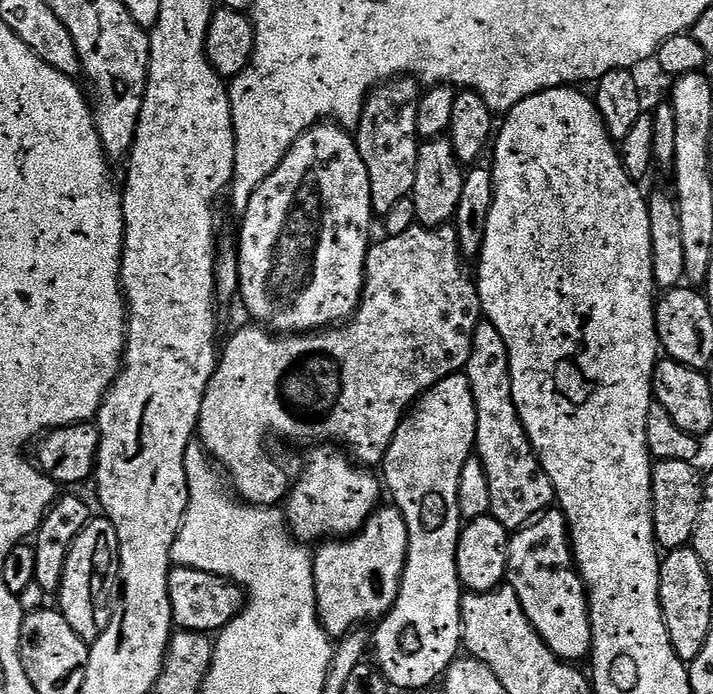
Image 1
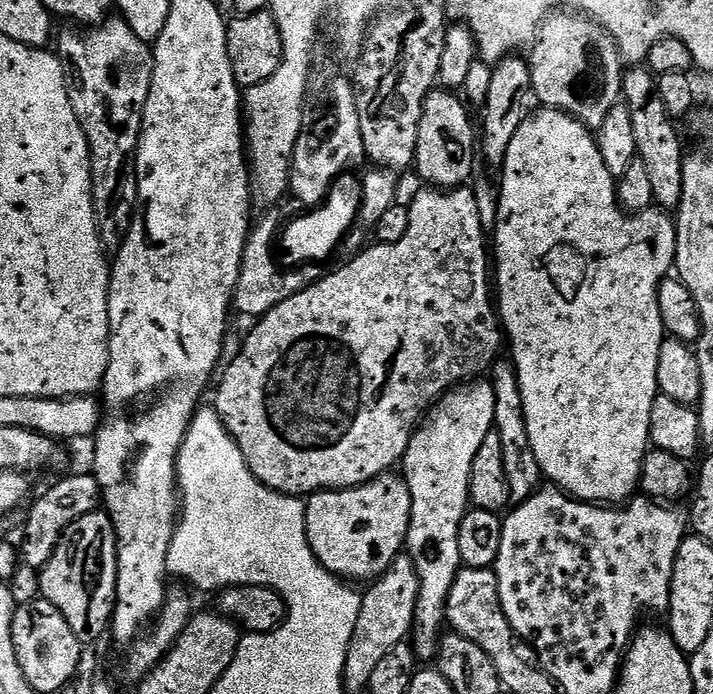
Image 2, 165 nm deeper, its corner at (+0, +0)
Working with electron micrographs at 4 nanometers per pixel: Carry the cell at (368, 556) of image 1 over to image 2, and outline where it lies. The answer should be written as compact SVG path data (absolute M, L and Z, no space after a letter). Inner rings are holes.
M385 474L356 488L312 493L304 506L304 521L310 546L326 570L349 582L371 582L401 555L411 513L410 490L403 475Z

